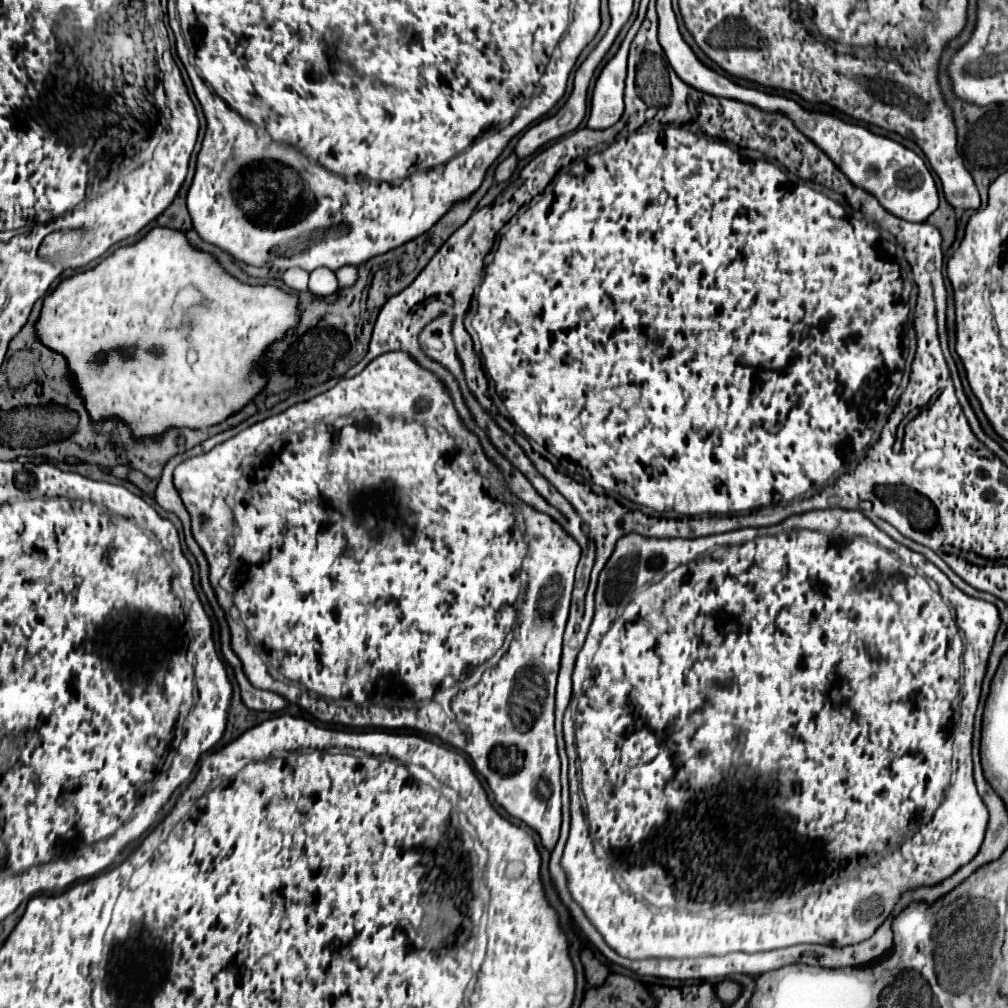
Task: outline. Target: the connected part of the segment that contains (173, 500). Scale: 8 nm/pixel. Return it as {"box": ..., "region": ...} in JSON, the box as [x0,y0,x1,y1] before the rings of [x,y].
{"box":[156,445,202,535],"region":[[[202,445],[190,449],[188,453],[178,454],[174,456],[174,459],[170,459],[166,463],[166,467],[164,467],[162,477],[160,477],[160,485],[156,487],[156,501],[158,501],[158,505],[162,509],[172,511],[172,513],[176,513],[180,517],[180,521],[184,525],[184,535],[192,533],[192,529],[190,529],[190,515],[188,515],[188,511],[186,511],[186,507],[184,507],[184,503],[182,503],[176,487],[174,487],[174,481],[172,481],[173,473],[176,465],[180,465],[188,455],[194,457],[194,455],[200,455],[200,453],[202,453]]]}

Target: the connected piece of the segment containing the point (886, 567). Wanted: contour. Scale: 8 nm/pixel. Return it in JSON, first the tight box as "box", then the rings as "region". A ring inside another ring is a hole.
{"box":[560,511,1000,959],"region":[[[810,511],[786,519],[776,525],[776,529],[792,531],[758,535],[752,539],[750,533],[754,533],[754,529],[738,529],[698,539],[648,539],[630,533],[616,543],[612,557],[600,573],[596,613],[575,662],[572,697],[563,717],[565,747],[568,747],[570,757],[570,791],[572,785],[578,783],[581,799],[578,787],[574,787],[576,793],[572,791],[570,797],[570,837],[560,867],[566,873],[572,899],[582,907],[588,921],[600,931],[608,947],[622,957],[682,959],[692,955],[726,955],[734,951],[774,951],[800,943],[820,943],[830,947],[854,945],[868,939],[876,927],[888,919],[902,891],[918,885],[934,885],[950,877],[958,867],[968,863],[982,845],[988,809],[976,791],[972,739],[980,685],[1000,625],[998,609],[988,601],[968,597],[956,589],[924,555],[898,545],[860,511]],[[812,529],[856,529],[856,535],[822,533]],[[704,787],[716,795],[716,803],[712,803],[712,799],[704,803]],[[612,849],[630,849],[620,853],[634,855],[632,859],[640,859],[640,863],[628,863],[628,859],[616,857]],[[858,857],[872,857],[874,863],[862,867],[854,879],[840,881],[828,891],[806,895],[804,905],[796,909],[792,899],[802,895],[802,889],[820,889],[818,881],[830,875],[828,867]],[[614,863],[626,871],[626,880],[614,875]]]}

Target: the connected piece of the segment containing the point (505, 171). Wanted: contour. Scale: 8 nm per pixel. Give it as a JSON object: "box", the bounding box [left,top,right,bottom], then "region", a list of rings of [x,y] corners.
{"box":[494,155,518,183],"region":[[[510,155],[508,159],[504,159],[504,161],[496,167],[496,171],[494,171],[494,183],[504,183],[504,181],[508,181],[510,175],[514,173],[514,169],[516,169],[516,163],[518,163],[516,155]]]}

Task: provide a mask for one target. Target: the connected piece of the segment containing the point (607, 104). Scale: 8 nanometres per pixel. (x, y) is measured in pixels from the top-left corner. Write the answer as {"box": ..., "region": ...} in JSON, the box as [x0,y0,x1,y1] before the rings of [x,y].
{"box":[590,39,630,129],"region":[[[626,39],[618,53],[604,65],[596,79],[592,101],[590,101],[590,129],[606,129],[614,125],[624,113],[624,79],[626,79],[626,57],[630,41]]]}

